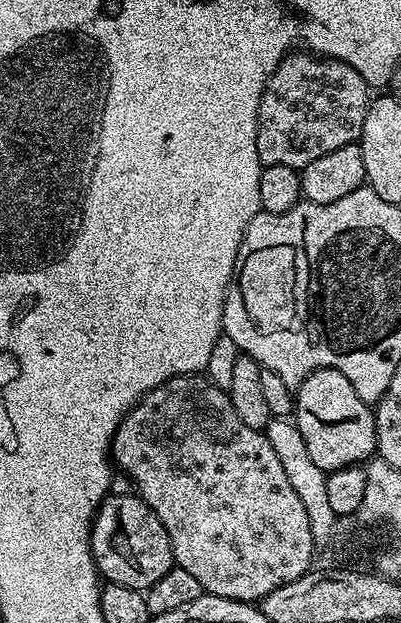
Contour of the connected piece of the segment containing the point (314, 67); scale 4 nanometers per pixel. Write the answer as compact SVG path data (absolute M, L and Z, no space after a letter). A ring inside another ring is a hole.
M308 51L286 53L284 59L279 63L279 67L267 79L267 87L263 91L261 102L257 108L257 150L259 151L262 166L282 165L300 171L304 169L307 163L311 163L311 159L319 159L319 155L327 155L327 151L339 151L339 147L354 144L363 131L363 119L367 119L370 100L371 90L369 84L365 82L363 75L359 75L359 71L355 71L355 67L347 67L347 63L336 61L330 57L314 55Z

